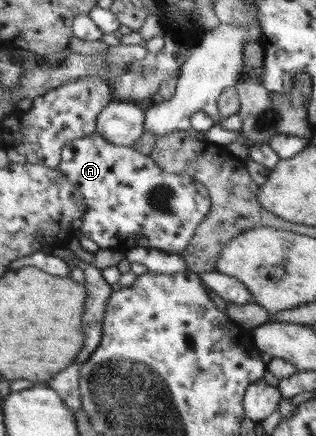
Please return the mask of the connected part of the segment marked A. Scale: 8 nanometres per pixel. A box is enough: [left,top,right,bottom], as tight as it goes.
[57,132,212,254]

